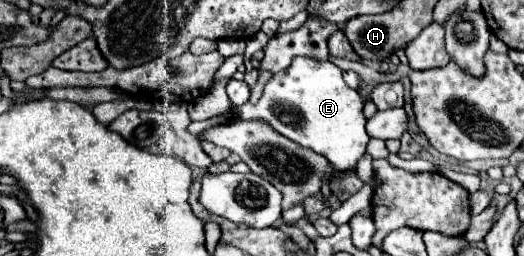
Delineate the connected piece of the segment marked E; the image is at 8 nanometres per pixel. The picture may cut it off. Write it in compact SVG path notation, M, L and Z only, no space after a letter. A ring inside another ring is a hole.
M296 56L286 72L274 74L256 104L242 104L238 108L230 108L225 115L215 116L204 121L192 121L188 131L199 136L202 130L232 119L262 120L268 122L276 132L286 138L306 146L322 156L338 170L356 168L358 160L366 154L366 144L370 136L366 134L366 118L362 112L362 96L352 90L344 78L342 70L328 60L314 60L308 56ZM290 108L290 112L286 112Z

